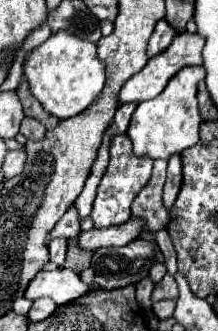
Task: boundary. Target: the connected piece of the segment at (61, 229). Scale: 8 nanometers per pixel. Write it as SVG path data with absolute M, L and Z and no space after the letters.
M72 205L72 207L64 213L64 217L56 223L56 227L52 229L50 239L56 239L56 237L68 237L68 239L72 239L72 237L76 237L78 233L80 233L80 217L78 217L76 207Z

